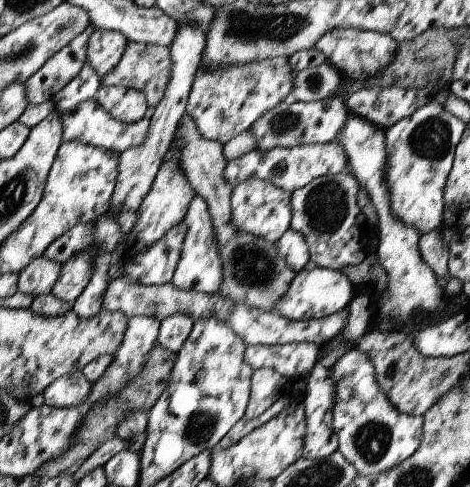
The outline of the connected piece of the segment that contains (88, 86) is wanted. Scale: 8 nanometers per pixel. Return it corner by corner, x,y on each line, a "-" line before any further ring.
86,61
83,69
54,95
52,101
55,108
67,111
83,101
92,101
101,86
99,76

